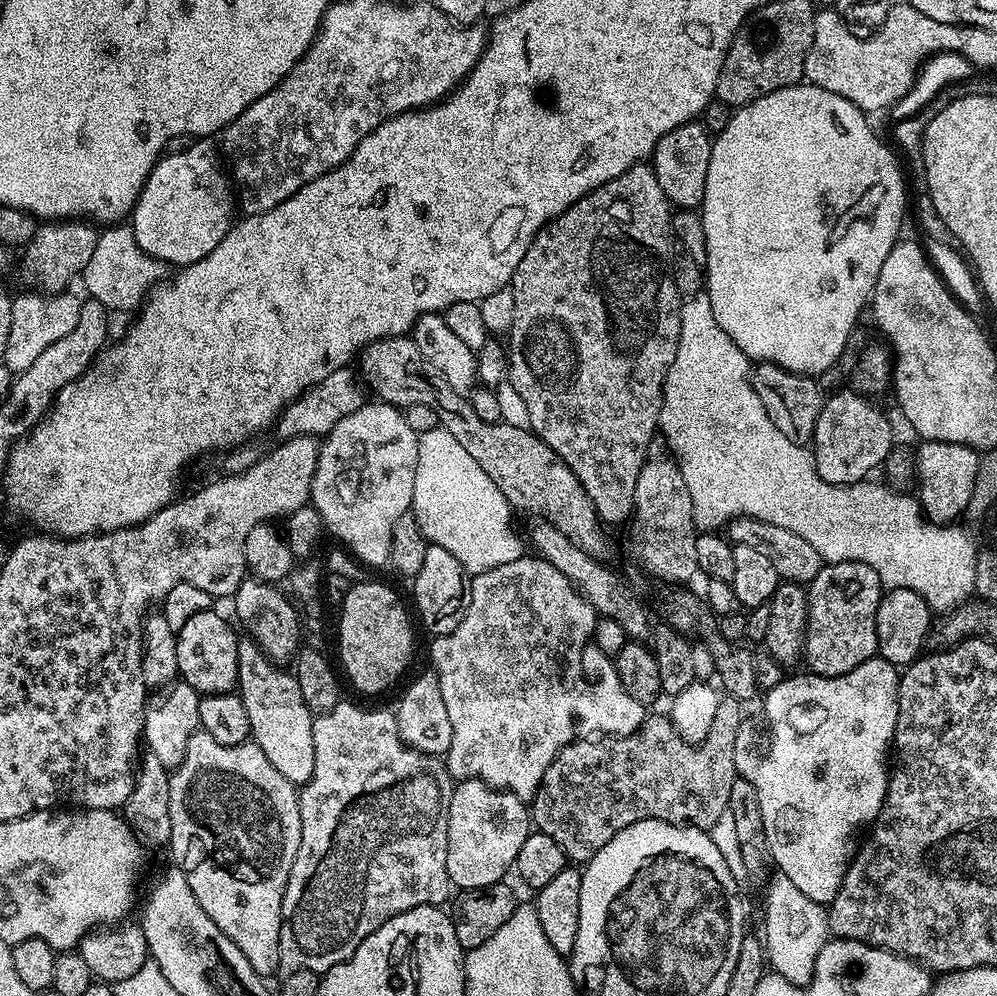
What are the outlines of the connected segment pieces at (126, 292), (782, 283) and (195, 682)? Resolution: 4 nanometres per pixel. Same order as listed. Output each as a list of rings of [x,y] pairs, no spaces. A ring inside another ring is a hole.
[[[108,226],[105,228],[108,229],[97,235],[94,255],[84,267],[82,273],[84,288],[91,299],[102,302],[102,306],[113,313],[132,311],[135,313],[148,299],[148,293],[161,283],[161,261],[148,256],[140,249],[131,227]]]
[[[801,82],[791,84],[788,88],[779,88],[770,94],[766,94],[762,98],[758,98],[754,102],[745,104],[743,108],[737,108],[731,113],[729,124],[721,133],[714,136],[712,141],[712,153],[710,154],[710,170],[706,174],[706,194],[702,205],[702,215],[704,218],[704,229],[706,230],[706,254],[708,255],[708,263],[706,265],[706,291],[710,298],[710,306],[714,306],[714,318],[718,318],[718,326],[722,326],[722,330],[726,330],[726,334],[730,334],[730,338],[734,342],[734,346],[738,346],[738,350],[742,350],[742,354],[746,354],[752,362],[763,362],[765,364],[777,364],[791,372],[797,372],[803,376],[811,376],[816,378],[820,373],[827,371],[828,368],[836,368],[838,362],[836,359],[844,352],[844,347],[848,344],[848,339],[852,336],[852,327],[856,324],[856,319],[860,316],[860,311],[865,311],[866,305],[872,299],[872,291],[878,282],[878,270],[882,270],[882,262],[886,262],[886,254],[890,254],[890,250],[901,239],[900,223],[904,220],[904,176],[900,173],[900,168],[896,165],[896,160],[892,157],[892,152],[876,137],[874,129],[868,125],[869,117],[860,111],[858,106],[854,106],[854,102],[846,102],[846,98],[841,98],[838,94],[830,94],[830,90],[822,90],[818,86]]]
[[[209,610],[202,614],[194,614],[194,618],[188,619],[186,626],[182,626],[182,630],[176,633],[179,679],[201,696],[226,694],[238,685],[238,646],[241,637],[236,636],[237,629],[233,628],[216,613],[216,610]]]

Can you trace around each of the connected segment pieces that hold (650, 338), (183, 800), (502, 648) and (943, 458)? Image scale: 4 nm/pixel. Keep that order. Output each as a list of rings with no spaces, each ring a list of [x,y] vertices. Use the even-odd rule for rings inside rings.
[[[651,163],[635,164],[630,170],[618,174],[618,178],[614,178],[610,182],[598,186],[593,192],[587,192],[581,200],[574,202],[574,206],[570,206],[565,212],[558,214],[553,220],[548,221],[540,229],[538,235],[533,238],[532,244],[526,250],[526,254],[522,254],[522,262],[518,262],[518,266],[512,275],[510,285],[510,293],[512,292],[512,333],[509,334],[508,340],[506,339],[508,350],[508,380],[514,386],[514,390],[518,390],[518,394],[522,394],[522,402],[526,402],[526,414],[530,414],[528,428],[535,432],[542,442],[546,442],[546,446],[550,446],[550,450],[554,450],[554,454],[558,454],[562,458],[562,462],[566,462],[566,466],[570,466],[570,470],[574,470],[578,482],[582,482],[586,494],[594,502],[596,511],[600,513],[601,521],[608,526],[611,526],[611,524],[620,524],[623,520],[624,523],[631,521],[632,512],[636,508],[634,506],[634,490],[638,486],[638,474],[644,469],[644,465],[649,459],[650,453],[648,453],[648,447],[652,444],[652,435],[656,436],[658,432],[659,410],[660,404],[663,402],[663,386],[666,382],[667,371],[670,370],[670,366],[678,354],[682,297],[677,292],[672,279],[669,278],[668,269],[664,267],[664,255],[666,254],[666,242],[668,239],[670,239],[670,205],[666,194],[662,194],[662,186],[658,186],[658,178],[654,174]]]
[[[197,730],[186,742],[186,754],[179,766],[171,769],[168,777],[170,782],[170,838],[168,844],[172,848],[171,863],[186,874],[186,882],[190,882],[190,890],[194,890],[194,898],[198,898],[198,906],[210,914],[210,922],[238,946],[242,954],[246,954],[246,962],[254,966],[259,976],[271,978],[280,972],[280,959],[278,958],[278,938],[282,930],[282,894],[286,894],[286,882],[290,878],[290,870],[294,866],[294,857],[298,855],[298,842],[302,838],[302,822],[300,821],[300,798],[297,785],[291,784],[278,770],[274,770],[270,758],[254,742],[239,744],[238,746],[222,746],[222,742],[214,742],[210,734]]]
[[[535,554],[519,556],[514,562],[506,562],[506,566],[494,566],[494,570],[486,570],[482,574],[471,577],[468,605],[464,611],[462,622],[450,634],[435,637],[432,644],[432,664],[438,682],[442,686],[442,702],[446,702],[446,711],[450,717],[450,750],[446,754],[448,773],[457,781],[480,780],[492,788],[501,788],[504,792],[512,792],[519,800],[528,802],[536,795],[542,782],[542,774],[554,762],[554,758],[567,744],[581,738],[604,736],[625,736],[646,722],[646,705],[630,698],[626,690],[622,690],[622,682],[618,682],[618,674],[613,657],[602,654],[598,646],[592,643],[594,626],[597,622],[596,611],[586,602],[586,598],[569,582],[566,574],[554,570],[550,562],[541,560]]]
[[[925,440],[919,446],[921,448],[916,452],[916,460],[914,456],[914,476],[920,479],[920,510],[932,524],[955,525],[959,521],[956,519],[968,511],[981,453],[958,442]]]

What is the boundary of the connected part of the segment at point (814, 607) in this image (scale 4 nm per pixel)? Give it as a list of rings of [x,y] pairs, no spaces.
[[[862,562],[825,563],[819,574],[807,585],[808,610],[804,630],[803,663],[809,664],[811,671],[818,676],[841,676],[854,670],[862,662],[877,655],[878,634],[876,633],[876,615],[882,595],[882,585],[878,574]]]

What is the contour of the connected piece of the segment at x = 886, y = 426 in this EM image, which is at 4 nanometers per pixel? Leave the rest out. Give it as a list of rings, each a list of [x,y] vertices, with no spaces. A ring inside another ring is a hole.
[[[852,390],[839,392],[825,399],[822,414],[818,414],[818,426],[810,441],[812,457],[816,460],[816,472],[826,482],[858,484],[871,477],[868,475],[892,454],[892,424],[876,405],[879,403]]]

